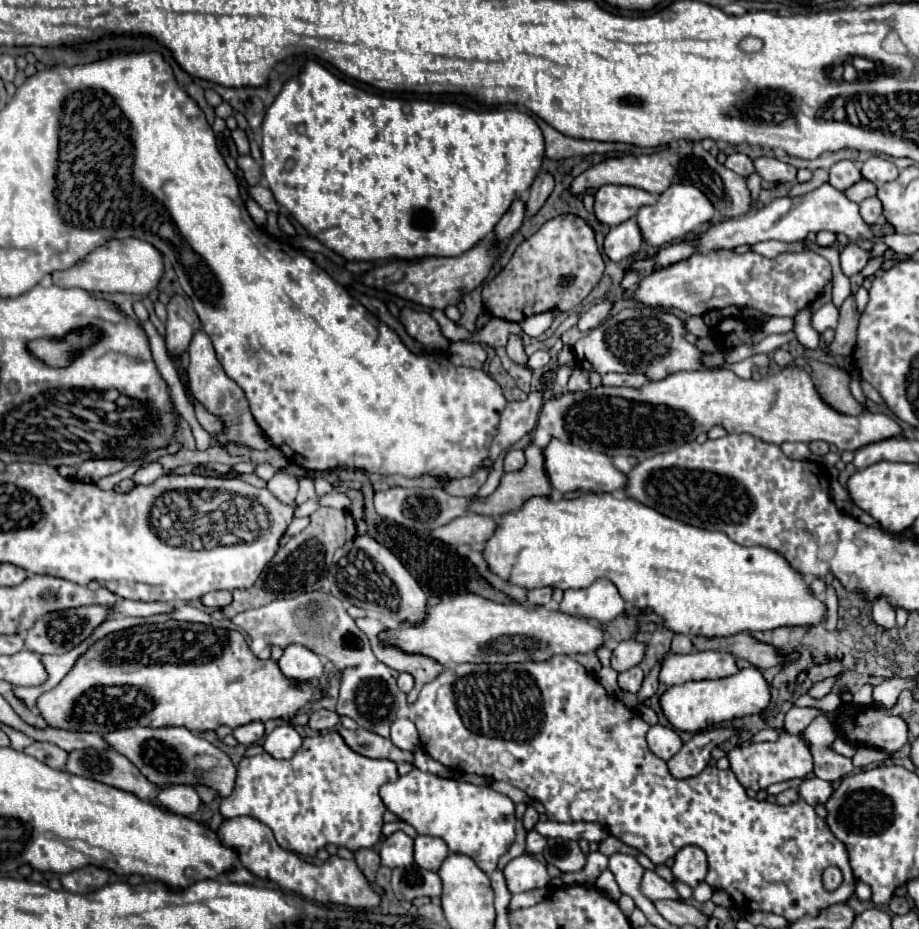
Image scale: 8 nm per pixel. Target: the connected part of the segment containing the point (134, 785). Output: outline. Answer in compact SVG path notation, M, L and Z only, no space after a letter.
M71 750L65 770L75 776L91 778L113 788L131 792L143 800L151 800L157 796L157 786L151 784L125 756L115 750Z

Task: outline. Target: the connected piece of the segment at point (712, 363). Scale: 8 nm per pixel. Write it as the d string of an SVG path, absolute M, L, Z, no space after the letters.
M707 352L703 354L703 366L705 368L719 368L725 364L725 354L723 352Z

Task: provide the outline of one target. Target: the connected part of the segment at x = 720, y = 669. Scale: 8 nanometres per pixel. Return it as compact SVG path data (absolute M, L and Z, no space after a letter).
M693 652L669 654L663 660L659 682L665 686L685 684L689 680L719 680L737 672L735 658L727 652Z

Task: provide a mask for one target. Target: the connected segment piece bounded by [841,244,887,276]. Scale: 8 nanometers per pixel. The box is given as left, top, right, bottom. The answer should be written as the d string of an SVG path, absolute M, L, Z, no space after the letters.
M849 244L843 248L841 252L841 270L845 276L853 276L853 274L859 274L863 270L863 266L875 258L875 256L881 256L883 252L887 250L885 244L873 244L871 250L865 250L857 244Z

